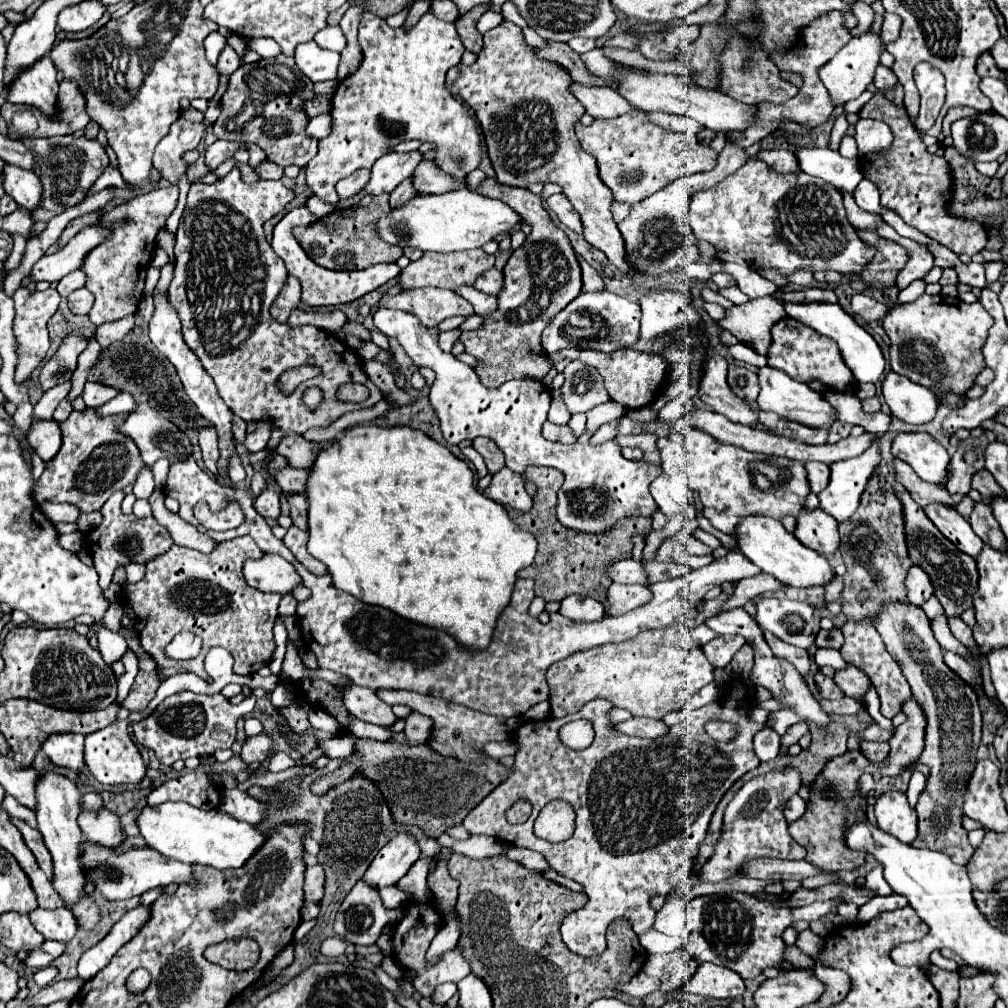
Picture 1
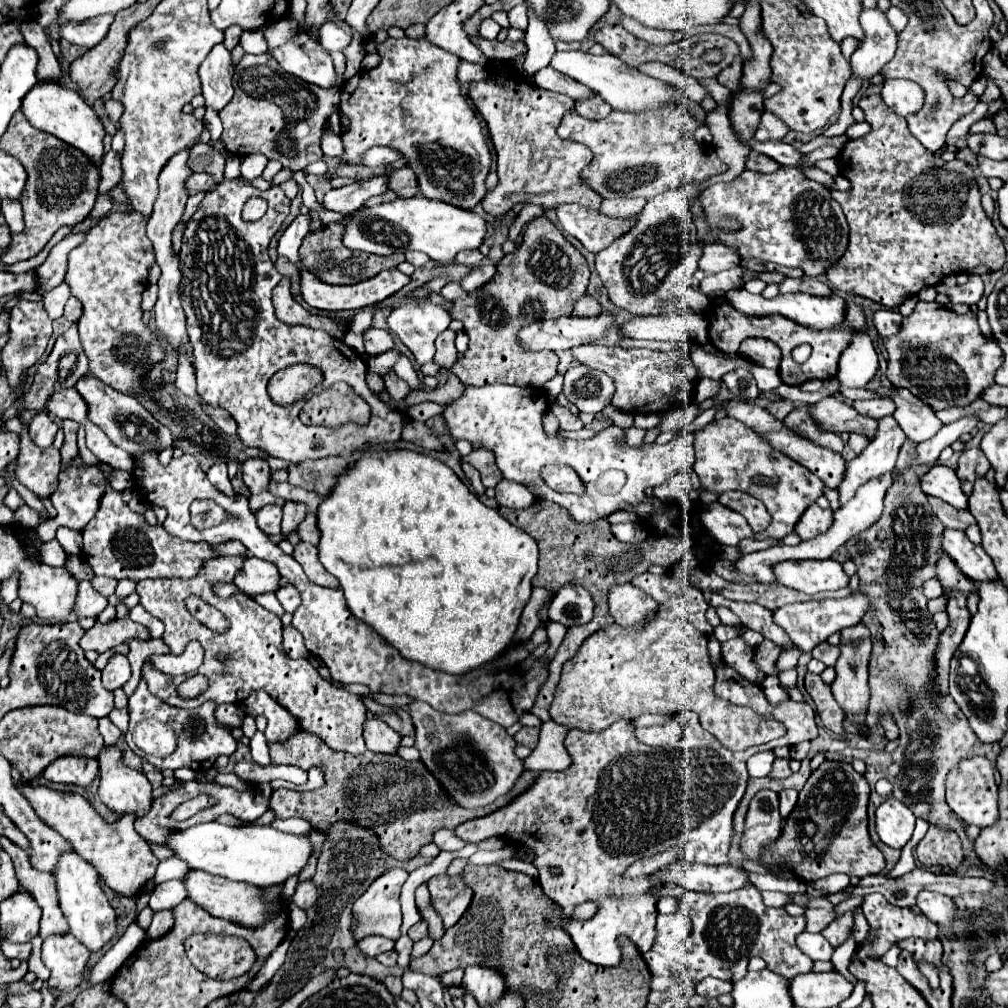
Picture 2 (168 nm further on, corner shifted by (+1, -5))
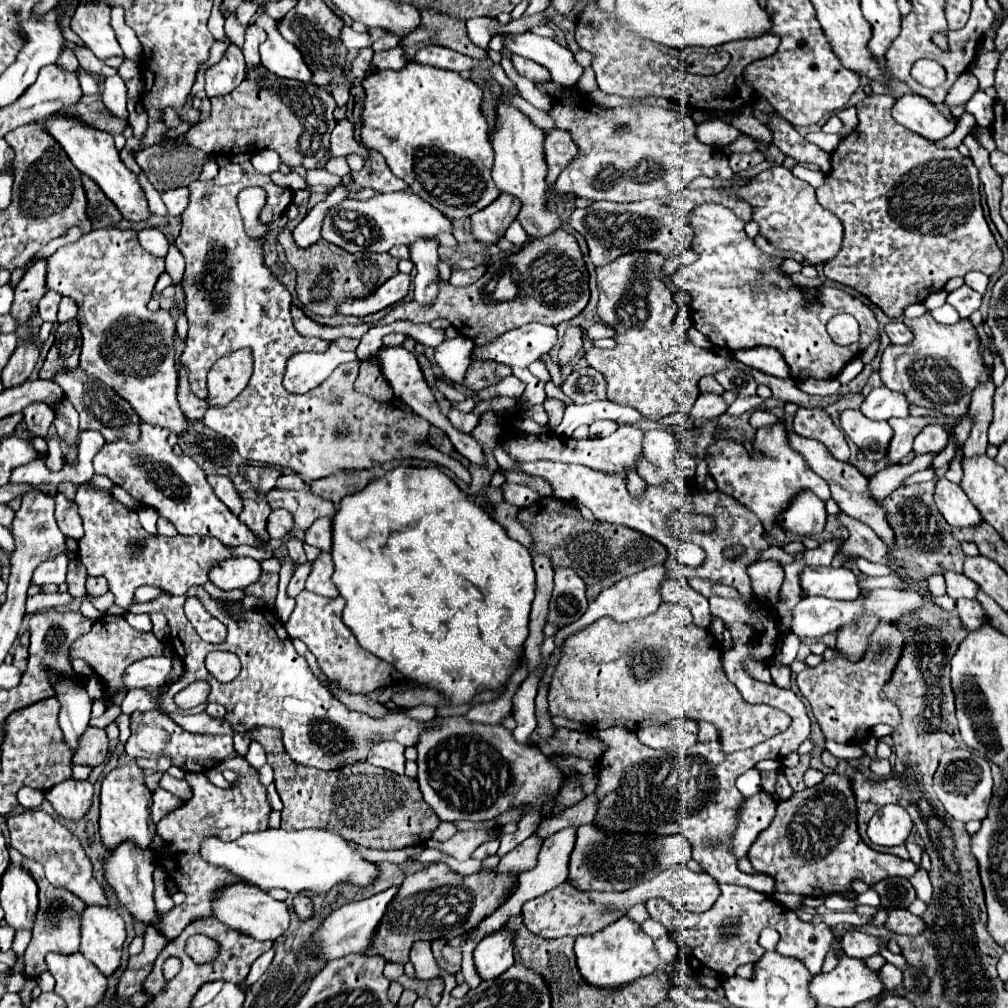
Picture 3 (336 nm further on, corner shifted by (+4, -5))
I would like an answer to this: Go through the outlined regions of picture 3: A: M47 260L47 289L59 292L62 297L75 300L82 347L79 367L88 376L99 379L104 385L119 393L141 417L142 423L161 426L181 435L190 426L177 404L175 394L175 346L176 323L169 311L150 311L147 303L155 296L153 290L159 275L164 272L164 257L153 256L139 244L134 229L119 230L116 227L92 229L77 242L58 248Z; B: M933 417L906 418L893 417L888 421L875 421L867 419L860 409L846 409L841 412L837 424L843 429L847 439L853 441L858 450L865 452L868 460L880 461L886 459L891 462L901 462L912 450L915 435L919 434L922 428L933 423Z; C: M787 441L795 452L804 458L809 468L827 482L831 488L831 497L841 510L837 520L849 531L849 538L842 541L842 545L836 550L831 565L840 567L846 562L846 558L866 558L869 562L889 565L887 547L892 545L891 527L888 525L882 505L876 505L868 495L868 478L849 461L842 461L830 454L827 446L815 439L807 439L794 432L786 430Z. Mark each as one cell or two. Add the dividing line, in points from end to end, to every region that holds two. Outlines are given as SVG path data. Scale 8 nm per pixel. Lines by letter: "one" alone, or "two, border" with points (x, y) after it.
A: one
B: two, border (888, 421), (891, 437), (887, 443), (885, 458)
C: two, border (841, 511), (868, 525), (888, 546)

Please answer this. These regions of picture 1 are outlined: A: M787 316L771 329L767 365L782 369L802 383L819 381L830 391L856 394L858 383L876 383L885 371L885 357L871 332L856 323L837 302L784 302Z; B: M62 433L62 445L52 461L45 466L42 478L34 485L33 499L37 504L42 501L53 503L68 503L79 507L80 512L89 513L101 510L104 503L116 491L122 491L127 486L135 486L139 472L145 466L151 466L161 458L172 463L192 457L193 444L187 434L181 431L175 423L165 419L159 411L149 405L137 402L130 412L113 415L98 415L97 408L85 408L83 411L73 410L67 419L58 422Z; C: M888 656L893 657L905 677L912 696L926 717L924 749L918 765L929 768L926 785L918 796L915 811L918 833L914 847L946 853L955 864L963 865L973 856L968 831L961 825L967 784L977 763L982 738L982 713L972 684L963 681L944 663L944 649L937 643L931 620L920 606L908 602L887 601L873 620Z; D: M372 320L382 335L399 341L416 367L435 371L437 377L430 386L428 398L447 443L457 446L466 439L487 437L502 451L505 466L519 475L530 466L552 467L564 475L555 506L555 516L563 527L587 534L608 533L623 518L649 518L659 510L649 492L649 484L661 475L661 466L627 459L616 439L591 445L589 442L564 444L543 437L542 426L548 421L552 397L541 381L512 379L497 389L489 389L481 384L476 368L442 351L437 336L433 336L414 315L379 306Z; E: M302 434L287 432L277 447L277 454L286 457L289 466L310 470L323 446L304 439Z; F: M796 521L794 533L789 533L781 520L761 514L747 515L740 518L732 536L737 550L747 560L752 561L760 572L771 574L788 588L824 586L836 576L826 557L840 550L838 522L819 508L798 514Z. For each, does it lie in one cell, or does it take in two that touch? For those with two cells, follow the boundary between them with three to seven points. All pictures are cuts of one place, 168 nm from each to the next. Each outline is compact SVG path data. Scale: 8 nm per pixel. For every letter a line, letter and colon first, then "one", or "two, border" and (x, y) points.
A: two, border (787, 316), (799, 320), (820, 334), (830, 338), (837, 345), (842, 360), (858, 382)
B: two, border (129, 413), (119, 429), (136, 445), (145, 465)
C: one
D: one
E: one
F: two, border (794, 533), (794, 536), (805, 545), (826, 556)

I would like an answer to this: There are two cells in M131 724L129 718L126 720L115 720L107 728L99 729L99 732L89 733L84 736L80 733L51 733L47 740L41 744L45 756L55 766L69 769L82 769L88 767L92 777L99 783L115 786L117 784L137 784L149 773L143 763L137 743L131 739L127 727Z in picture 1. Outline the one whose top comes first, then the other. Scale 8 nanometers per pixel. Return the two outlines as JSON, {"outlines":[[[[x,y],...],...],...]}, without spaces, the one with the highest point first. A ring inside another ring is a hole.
{"outlines":[[[[115,720],[107,728],[99,729],[99,732],[89,733],[84,736],[84,761],[92,777],[99,783],[115,786],[117,784],[137,784],[149,773],[143,763],[137,743],[131,739],[127,727],[131,724],[126,720]]],[[[51,733],[41,748],[45,756],[59,768],[77,770],[85,766],[83,734]]]]}

